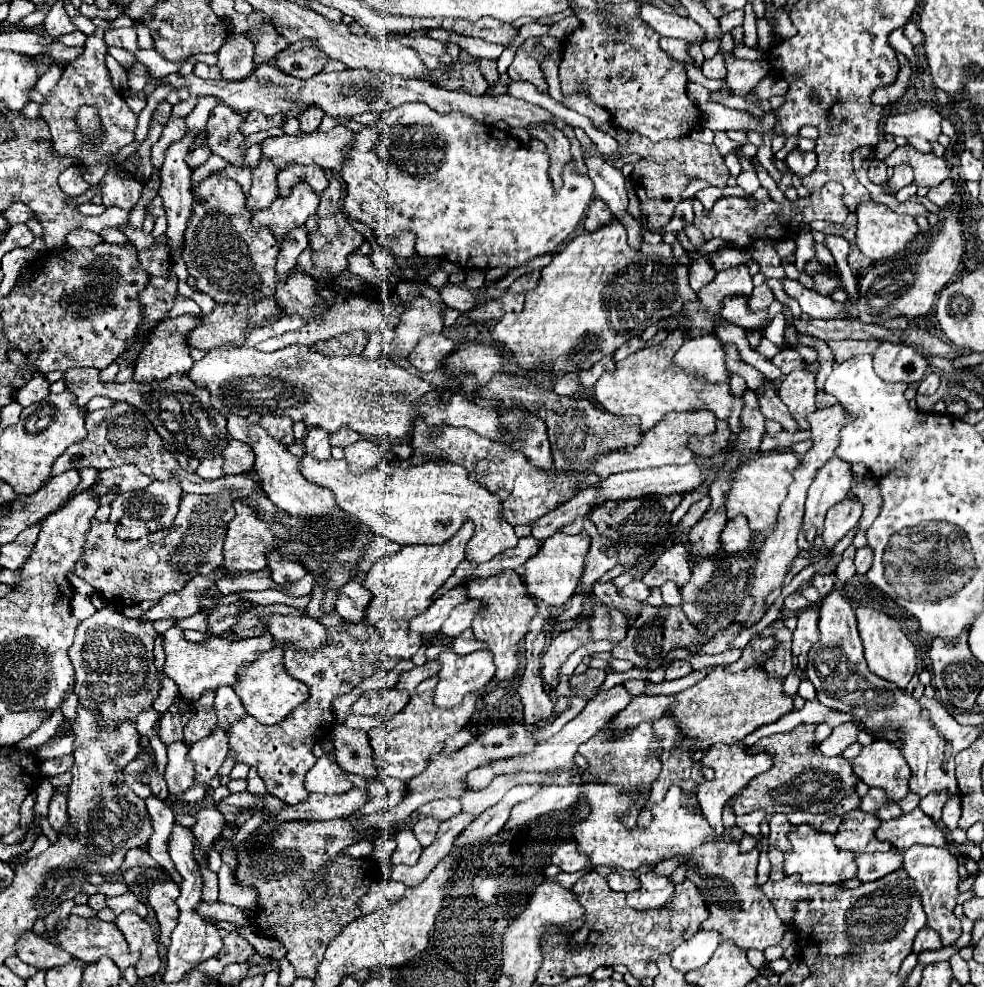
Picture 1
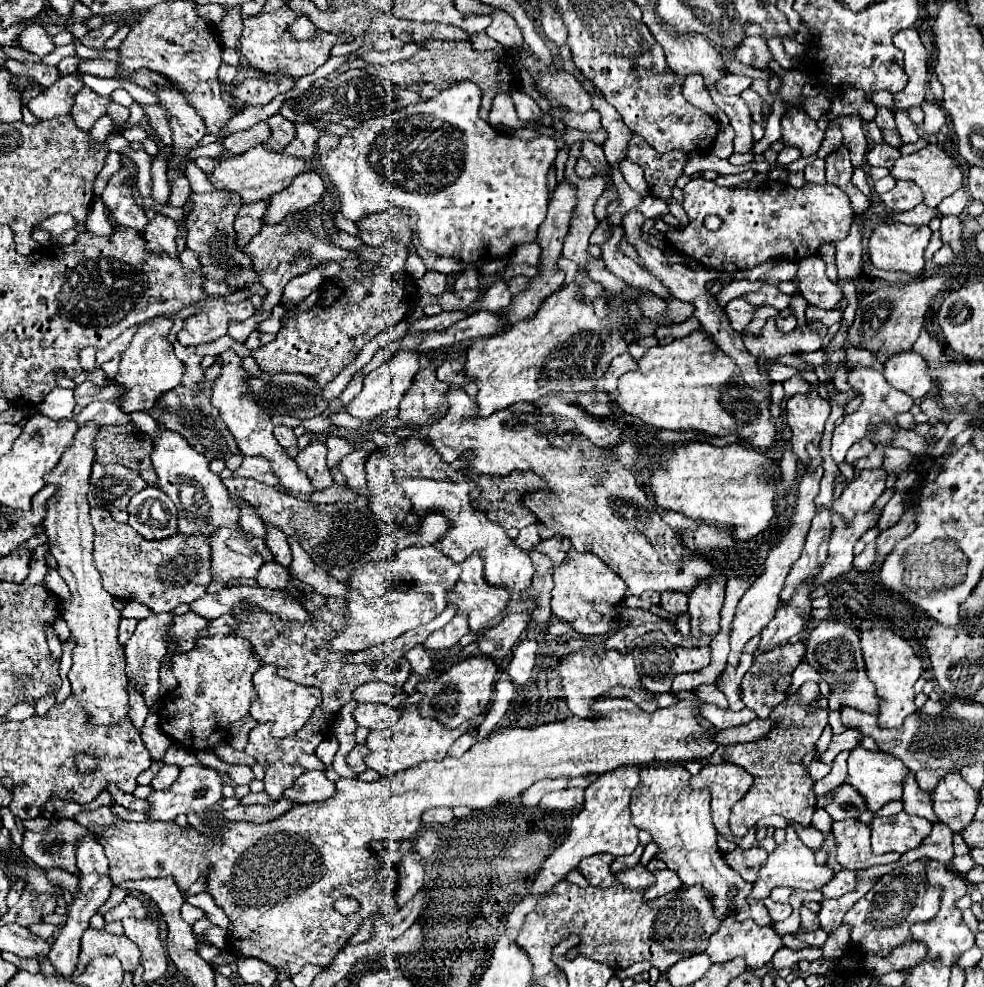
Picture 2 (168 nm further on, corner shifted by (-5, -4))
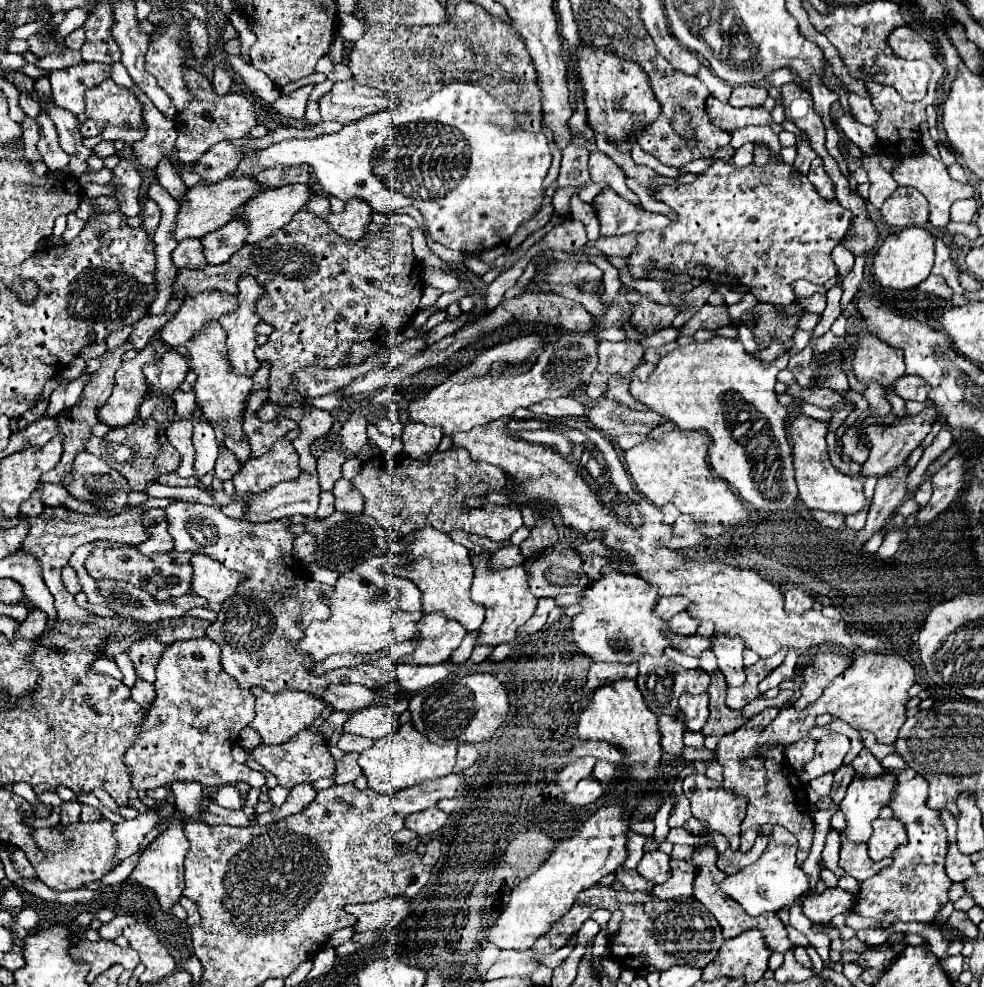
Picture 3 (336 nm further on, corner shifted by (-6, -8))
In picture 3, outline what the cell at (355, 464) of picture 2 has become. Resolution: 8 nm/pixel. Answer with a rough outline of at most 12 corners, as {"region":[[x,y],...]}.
{"region":[[340,478],[332,492],[336,510],[362,512],[364,498],[350,480]]}

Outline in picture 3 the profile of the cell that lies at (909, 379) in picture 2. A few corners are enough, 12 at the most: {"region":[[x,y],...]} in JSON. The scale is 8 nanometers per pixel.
{"region":[[912,374],[894,382],[904,400],[928,398],[926,382]]}

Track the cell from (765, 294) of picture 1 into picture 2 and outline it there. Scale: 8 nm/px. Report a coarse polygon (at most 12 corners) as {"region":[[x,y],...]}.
{"region":[[735,298],[725,306],[731,326],[743,332],[755,306]]}

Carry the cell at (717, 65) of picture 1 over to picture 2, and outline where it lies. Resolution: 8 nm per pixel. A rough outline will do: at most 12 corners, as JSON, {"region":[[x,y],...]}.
{"region":[[727,74],[717,84],[721,94],[741,94],[753,80]]}

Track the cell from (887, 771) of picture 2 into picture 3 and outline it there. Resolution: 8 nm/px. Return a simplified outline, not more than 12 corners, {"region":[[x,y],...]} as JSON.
{"region":[[890,770],[854,778],[840,802],[846,834],[868,842],[872,820],[890,804]]}

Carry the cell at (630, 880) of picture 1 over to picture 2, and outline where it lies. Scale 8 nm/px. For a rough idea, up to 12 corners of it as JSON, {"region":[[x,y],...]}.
{"region":[[643,864],[617,872],[617,880],[629,888],[647,888],[655,882]]}

